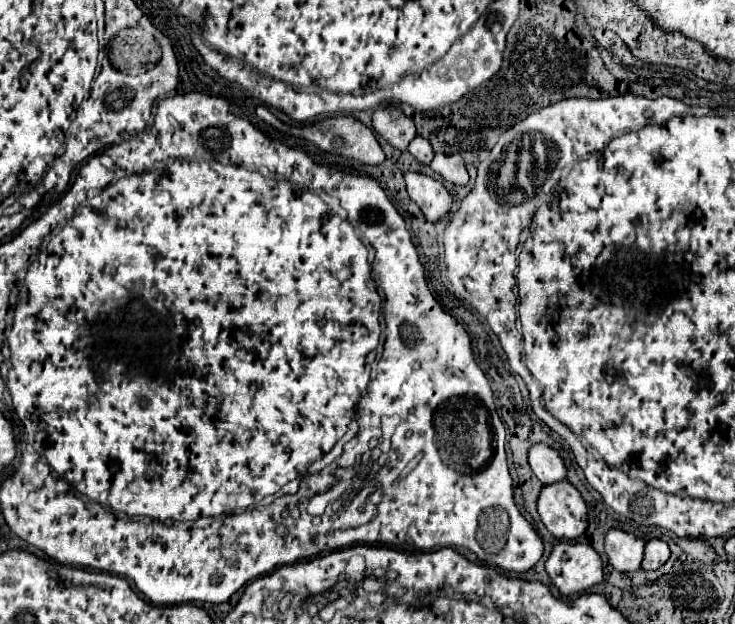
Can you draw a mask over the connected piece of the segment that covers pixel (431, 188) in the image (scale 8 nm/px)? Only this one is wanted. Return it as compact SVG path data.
M415 172L405 174L405 182L409 198L421 208L421 212L429 222L437 224L441 218L445 218L451 212L453 198L441 182Z

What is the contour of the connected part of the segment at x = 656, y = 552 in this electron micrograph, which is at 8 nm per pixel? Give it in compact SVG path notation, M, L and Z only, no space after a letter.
M649 540L645 546L645 558L641 568L643 570L657 570L669 560L669 546L663 540Z

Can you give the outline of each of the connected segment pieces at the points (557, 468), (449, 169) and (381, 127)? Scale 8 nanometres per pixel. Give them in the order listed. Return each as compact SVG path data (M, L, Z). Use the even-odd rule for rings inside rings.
M535 444L529 450L529 466L543 486L551 486L567 480L567 468L563 460L547 444Z
M435 154L433 162L429 164L433 172L437 172L443 180L457 184L457 186L467 186L469 182L469 172L463 164L463 158L459 154L445 156L445 154Z
M395 106L375 110L373 130L377 134L381 134L397 150L405 150L407 144L415 138L413 120L409 116L405 116L401 112L401 108L395 108Z

